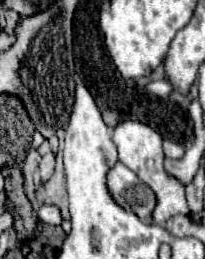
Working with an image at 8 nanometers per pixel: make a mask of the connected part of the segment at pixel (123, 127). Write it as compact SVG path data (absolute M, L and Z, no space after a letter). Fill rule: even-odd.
M121 121L113 129L113 143L119 149L121 163L125 163L131 171L135 171L137 177L153 189L153 193L157 197L157 207L153 209L153 221L157 225L163 225L169 217L175 217L175 215L189 215L185 187L163 165L163 161L165 161L165 153L163 153L163 145L161 145L163 139L157 131L151 131L149 125L143 125L139 121Z

